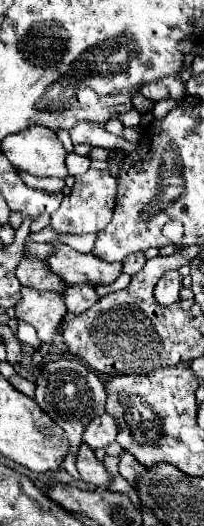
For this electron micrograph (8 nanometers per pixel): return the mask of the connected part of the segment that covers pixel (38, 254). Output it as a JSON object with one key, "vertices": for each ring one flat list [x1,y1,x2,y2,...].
{"vertices":[[30,243,24,249,26,255,32,255,40,261,46,261,46,255,50,255,50,251,52,251,52,245,46,245,46,243]]}

